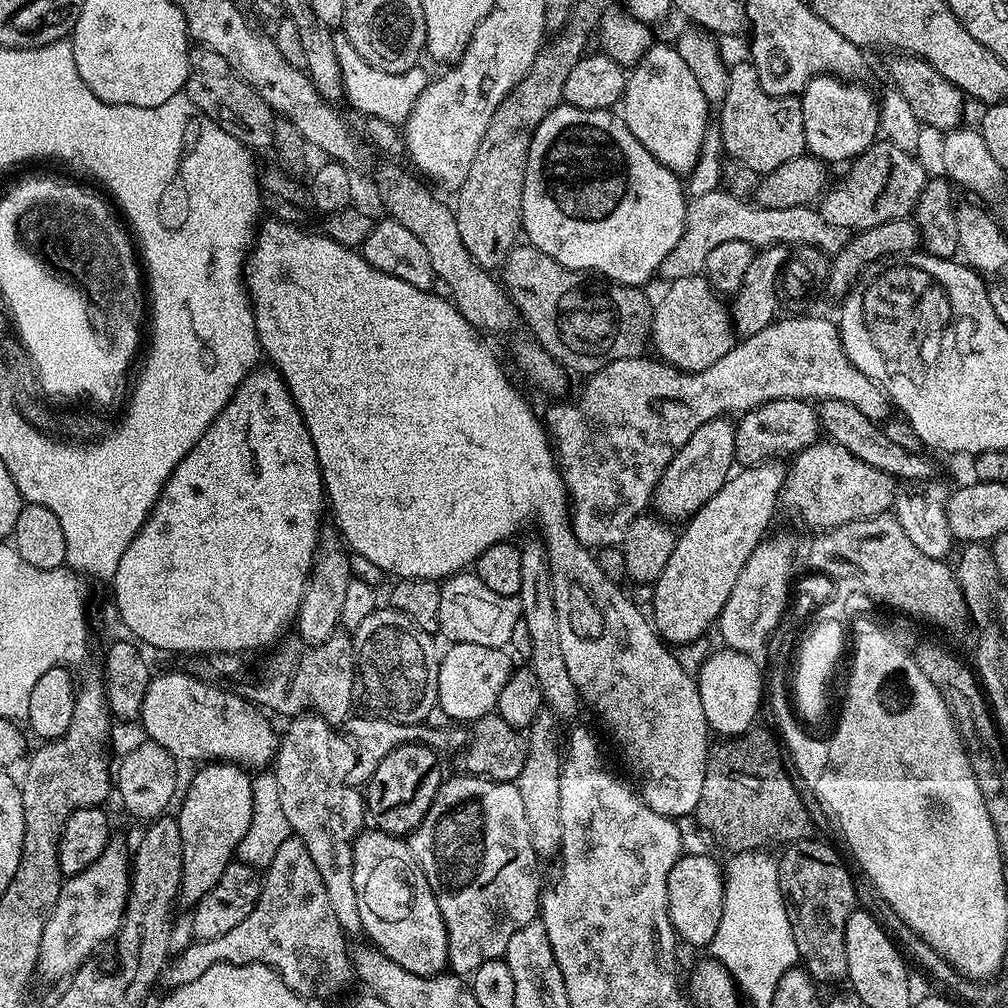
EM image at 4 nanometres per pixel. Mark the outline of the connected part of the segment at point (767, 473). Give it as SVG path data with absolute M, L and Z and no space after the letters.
M765 462L741 467L741 472L730 475L721 489L683 525L684 532L682 528L677 535L670 562L666 562L662 574L650 588L650 620L661 640L679 646L705 635L709 631L707 628L719 621L720 612L726 606L726 598L730 598L730 590L734 590L734 582L738 582L738 574L742 574L742 566L746 566L746 558L750 558L761 540L769 535L768 526L776 516L776 504L778 508L781 503L786 475L785 465L780 464L783 463Z

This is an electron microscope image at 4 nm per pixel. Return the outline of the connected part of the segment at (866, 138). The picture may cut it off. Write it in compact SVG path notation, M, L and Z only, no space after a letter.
M827 74L822 76L813 76L812 81L805 86L804 91L799 93L798 99L802 106L802 130L804 131L804 146L811 155L818 157L819 160L825 162L833 162L832 160L848 160L847 162L855 161L856 157L861 156L867 148L872 147L878 139L880 132L880 110L878 107L878 100L875 95L871 96L864 88L859 88L859 83L849 82L844 78L833 78Z

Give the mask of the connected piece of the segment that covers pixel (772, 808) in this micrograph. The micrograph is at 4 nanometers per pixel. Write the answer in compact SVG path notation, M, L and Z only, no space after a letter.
M753 726L720 742L724 744L711 745L706 778L702 782L702 798L694 819L713 845L721 844L729 848L729 853L760 850L768 846L764 844L784 846L813 835L808 808L800 797L801 789L795 779L792 781L788 777L789 765L781 741L773 736L766 729Z

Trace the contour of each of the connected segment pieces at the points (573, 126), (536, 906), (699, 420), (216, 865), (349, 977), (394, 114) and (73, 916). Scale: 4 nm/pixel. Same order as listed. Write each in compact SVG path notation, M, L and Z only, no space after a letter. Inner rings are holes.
M561 103L534 130L524 171L522 232L527 243L554 258L563 268L599 274L608 282L644 286L651 276L659 273L662 258L678 246L687 213L688 200L681 177L662 166L630 134L623 115L612 110L582 110Z
M459 775L452 776L449 780L447 777L441 783L426 818L422 818L420 825L407 837L406 843L412 849L412 857L418 862L422 874L426 874L426 882L438 902L438 910L444 919L448 935L448 968L455 975L468 978L471 977L474 970L478 970L478 966L482 966L482 962L501 959L506 954L506 946L510 946L510 938L514 938L514 933L522 930L522 926L526 926L530 921L537 919L540 911L542 883L540 884L540 876L536 873L538 857L530 842L530 825L526 823L526 809L522 806L522 794L518 794L516 783L492 781L488 780L486 776Z
M788 316L785 320L777 318L771 324L767 324L762 330L758 330L758 334L745 336L739 342L733 343L732 349L726 354L722 354L722 358L718 358L718 362L714 362L714 366L706 366L706 370L702 370L701 372L681 372L680 369L673 368L670 364L665 364L659 358L651 358L652 360L644 359L643 355L639 355L622 358L618 362L610 362L606 367L591 373L585 379L588 381L581 386L580 393L573 400L564 398L559 402L552 402L552 405L548 408L548 413L543 413L542 416L548 429L549 437L554 445L556 463L560 466L560 476L564 480L564 490L568 493L572 533L576 535L578 542L589 550L615 548L621 544L626 534L626 526L630 526L630 522L634 522L634 518L642 515L653 501L653 492L656 484L662 478L663 472L670 465L670 460L678 454L682 446L686 444L686 440L703 423L710 422L711 419L723 417L725 414L733 414L732 412L736 412L735 414L750 412L752 409L758 408L760 405L771 400L806 400L809 402L841 400L842 402L850 402L850 406L858 406L858 410L862 410L862 414L866 414L866 418L877 422L883 421L889 415L888 408L890 410L890 401L888 395L882 391L880 385L874 383L866 374L862 374L862 370L858 370L858 366L854 366L849 362L846 350L840 340L839 327L833 321L831 324L824 316Z
M208 762L201 768L204 769L189 782L188 793L185 794L184 801L182 801L183 796L179 801L181 804L178 819L182 830L182 858L184 859L179 899L185 900L188 906L194 906L202 897L210 894L210 890L214 890L214 886L218 886L218 878L222 878L226 866L233 863L234 857L237 855L237 848L251 825L254 808L253 777L239 764Z
M289 838L282 843L263 873L262 884L268 887L268 892L260 889L260 897L254 910L250 910L249 916L239 926L234 926L234 930L222 934L222 938L194 942L186 950L175 953L169 959L162 973L165 989L186 986L202 978L202 974L206 974L206 970L210 970L210 966L215 964L265 964L267 968L275 968L286 986L290 986L290 990L309 1001L328 1000L331 996L346 991L352 980L354 984L349 937L330 906L326 885L322 883L322 874L318 874L318 866L314 866L314 858L310 858L310 850L306 850L299 838Z
M343 30L337 31L334 35L334 54L338 56L344 91L348 94L356 92L358 107L368 108L367 115L374 120L390 122L397 126L403 126L407 122L410 110L414 108L414 102L418 100L418 94L422 94L422 90L428 85L430 79L429 73L423 72L423 67L417 66L398 74L378 70L370 66L370 62L366 62L362 54L354 50L354 46L350 46L348 36Z
M116 838L109 839L106 850L86 870L67 877L60 886L58 902L48 916L46 930L42 930L39 971L81 971L84 959L103 940L111 941L124 923L124 908L128 905L128 893L132 887L130 875L130 852ZM81 963L81 964L80 964Z

